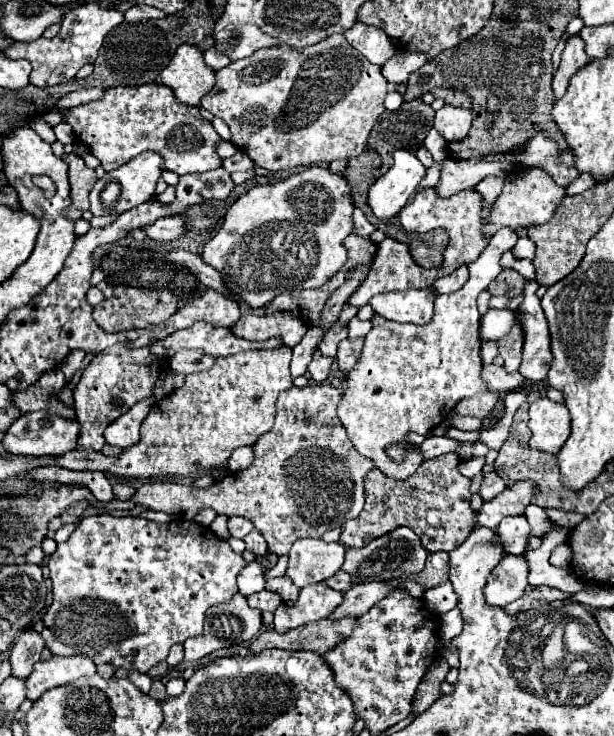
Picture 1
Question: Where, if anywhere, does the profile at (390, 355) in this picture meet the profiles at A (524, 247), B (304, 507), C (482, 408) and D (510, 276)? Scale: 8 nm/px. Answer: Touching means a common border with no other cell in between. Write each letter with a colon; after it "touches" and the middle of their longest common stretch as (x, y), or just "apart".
A: touches (516, 241)
B: touches (348, 436)
C: touches (468, 396)
D: touches (494, 278)

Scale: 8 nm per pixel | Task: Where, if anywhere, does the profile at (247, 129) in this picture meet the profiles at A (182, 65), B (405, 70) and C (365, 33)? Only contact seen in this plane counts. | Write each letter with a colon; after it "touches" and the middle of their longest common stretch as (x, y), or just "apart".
A: touches (209, 89)
B: touches (383, 75)
C: touches (359, 51)

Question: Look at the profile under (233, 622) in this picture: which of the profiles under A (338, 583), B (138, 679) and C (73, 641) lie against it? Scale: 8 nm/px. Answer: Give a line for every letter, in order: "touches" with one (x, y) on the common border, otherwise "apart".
A: apart
B: apart
C: touches (204, 617)

